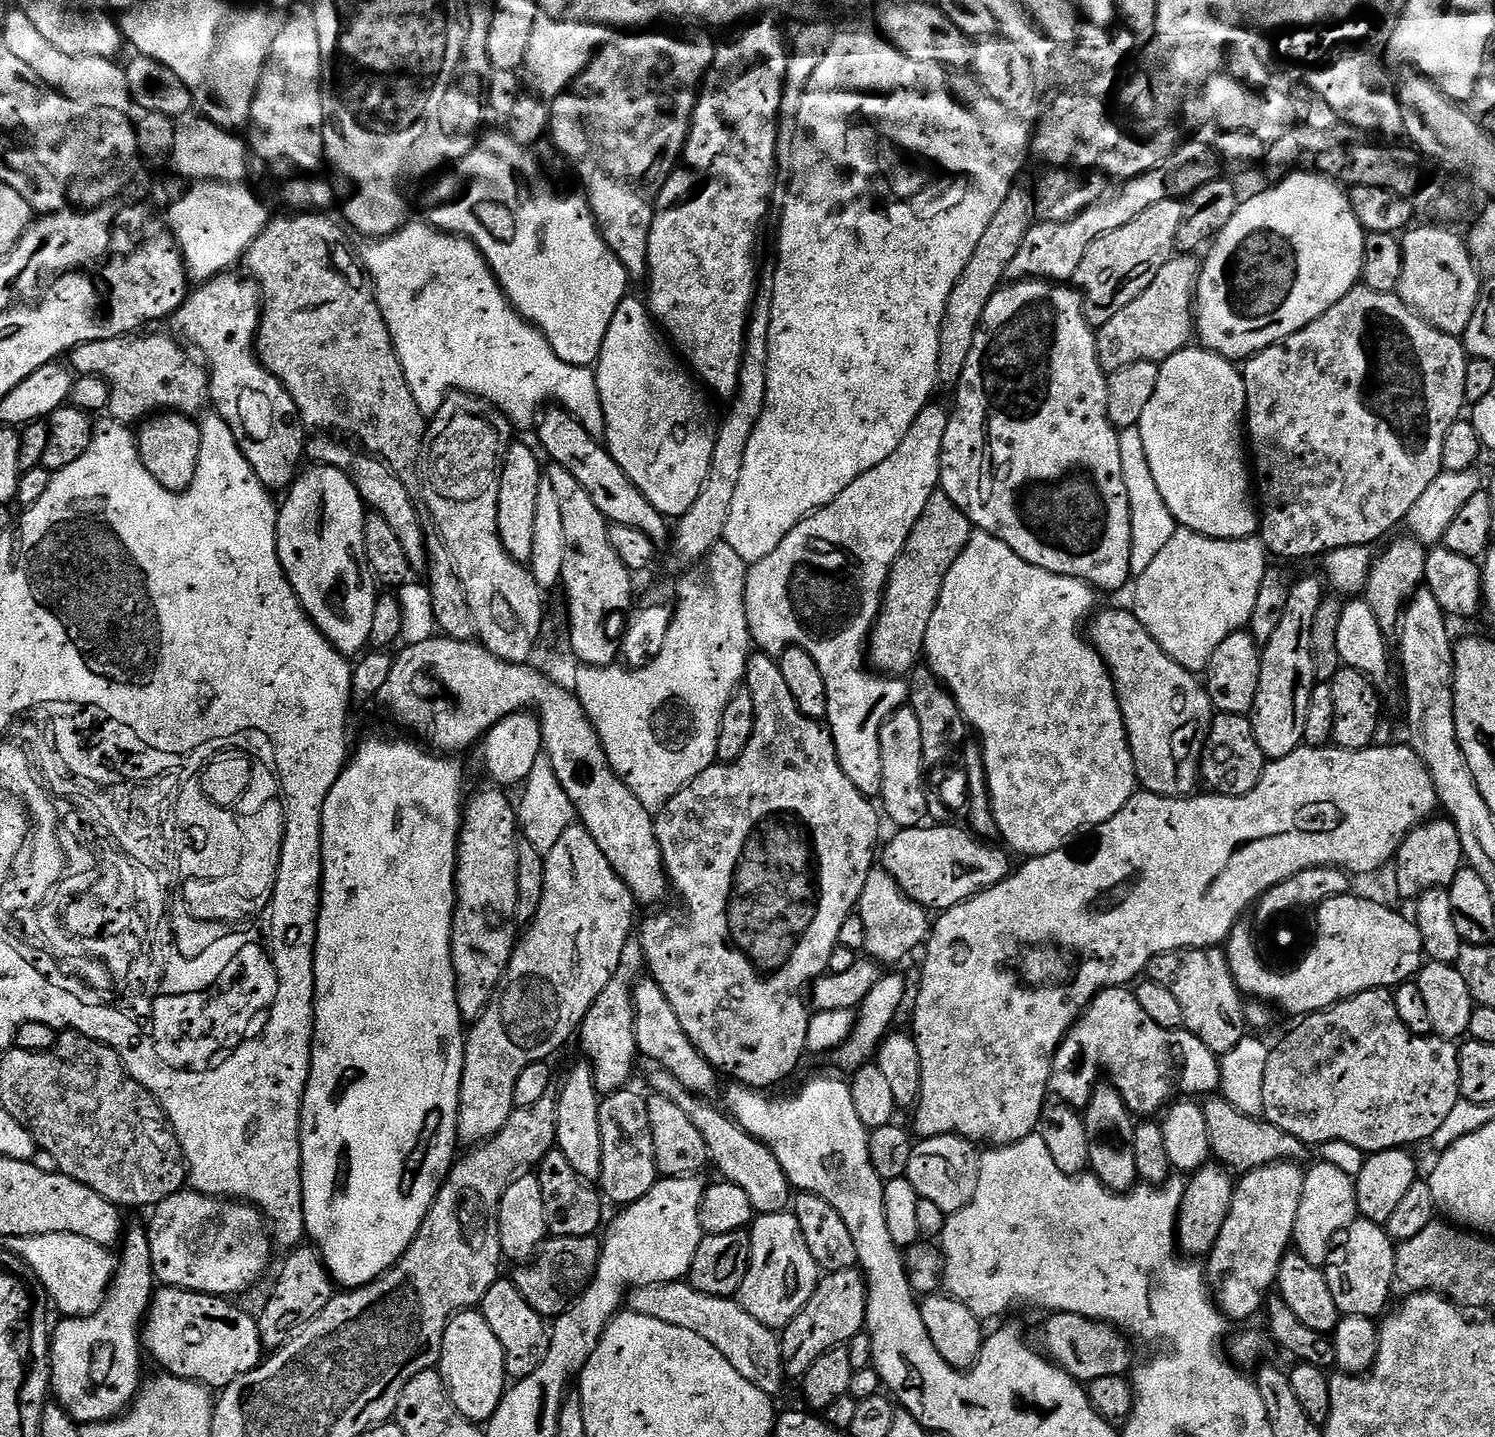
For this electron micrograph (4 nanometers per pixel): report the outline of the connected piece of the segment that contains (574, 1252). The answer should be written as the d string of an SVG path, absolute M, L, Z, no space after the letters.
M599 1235L582 1238L552 1236L544 1241L531 1262L517 1267L516 1273L511 1273L510 1279L522 1294L522 1298L526 1298L530 1306L534 1306L538 1315L545 1318L561 1316L591 1286L592 1279L596 1277L601 1247L602 1240Z

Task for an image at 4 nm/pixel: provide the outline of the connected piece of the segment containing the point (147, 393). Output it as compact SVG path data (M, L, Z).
M129 334L79 344L70 353L73 364L71 367L80 376L101 376L108 383L110 386L108 412L111 419L118 421L119 424L136 426L153 414L199 417L199 412L204 407L207 409L210 404L207 371L199 363L196 365L171 335L139 336Z

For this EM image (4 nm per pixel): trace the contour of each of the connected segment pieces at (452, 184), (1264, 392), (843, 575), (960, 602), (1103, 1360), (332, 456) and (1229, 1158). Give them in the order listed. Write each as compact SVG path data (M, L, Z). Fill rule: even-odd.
M503 131L500 132L490 133L485 140L484 137L477 139L476 145L470 150L470 154L466 154L463 158L457 160L451 170L445 171L439 177L441 180L432 188L433 208L428 212L427 223L441 232L448 233L450 236L462 236L465 240L472 241L472 245L486 258L490 270L495 274L496 281L500 284L500 289L508 295L508 302L512 305L512 309L523 320L533 324L547 338L554 354L558 354L558 358L562 358L562 362L579 368L595 365L600 358L602 342L606 338L606 330L610 330L610 318L614 318L614 310L618 310L618 306L624 301L624 297L629 295L629 274L622 266L622 262L618 262L618 258L606 246L606 242L600 233L600 227L596 224L596 219L592 217L587 199L580 194L568 197L559 196L555 192L557 189L546 179L535 155L529 149L523 148L518 142L514 142L511 136Z
M1357 286L1349 290L1346 298L1342 298L1334 306L1330 306L1330 310L1326 310L1326 314L1322 314L1314 322L1307 324L1302 330L1298 330L1294 334L1290 334L1290 338L1280 340L1274 346L1270 346L1266 350L1257 352L1255 356L1249 356L1242 364L1242 375L1244 385L1246 386L1246 398L1248 399L1248 411L1246 413L1246 440L1250 445L1250 464L1254 469L1254 488L1258 493L1258 511L1260 513L1260 530L1258 538L1263 542L1265 549L1273 557L1281 556L1284 560L1308 560L1311 556L1317 558L1323 557L1325 554L1338 550L1339 548L1362 548L1365 546L1375 545L1375 540L1383 538L1387 532L1395 530L1399 524L1403 525L1408 519L1410 510L1414 506L1414 502L1418 502L1418 498L1422 498L1422 494L1426 494L1430 482L1434 482L1434 478L1438 478L1444 471L1444 463L1442 462L1442 446L1446 442L1446 434L1450 430L1450 426L1454 426L1457 420L1461 419L1463 410L1466 408L1464 395L1466 394L1466 366L1470 357L1464 350L1464 341L1459 336L1451 336L1442 330L1438 330L1434 326L1430 326L1420 317L1417 312L1413 312L1411 308L1404 305L1396 292L1379 292L1378 290L1370 290L1363 286Z
M930 402L924 407L922 414L918 414L918 418L914 418L914 426L910 426L910 434L906 434L906 438L902 438L902 446L898 446L898 450L894 450L894 454L890 454L890 458L886 458L886 462L878 462L878 466L874 466L874 470L866 470L866 474L862 474L857 480L850 482L850 486L846 486L846 490L842 490L842 494L834 502L830 502L826 507L820 508L811 516L807 516L798 526L794 526L794 530L790 530L790 534L786 534L786 538L782 538L782 542L778 542L778 550L774 550L774 554L766 554L766 558L762 558L757 564L749 567L748 577L746 578L744 605L746 606L748 635L751 643L755 647L757 644L760 647L757 649L761 653L777 658L783 654L785 648L804 648L806 654L811 656L820 654L820 651L824 648L823 632L824 619L828 616L828 596L832 596L832 660L818 659L818 670L822 670L825 674L830 674L830 721L832 720L830 731L834 738L838 760L846 774L846 778L850 778L850 782L854 782L854 786L858 786L858 790L862 790L862 794L869 798L879 797L882 790L882 750L880 749L882 726L899 708L903 708L909 703L910 684L907 679L889 678L870 670L869 665L866 663L868 637L872 635L872 628L876 624L877 618L880 617L880 607L884 604L884 588L888 585L888 576L892 573L894 562L904 553L904 547L918 522L918 518L922 518L922 514L926 510L926 502L930 502L932 495L940 488L942 438L946 438L946 426L948 425L950 412L947 407L944 409L942 405L936 403Z
M979 530L973 531L970 542L962 550L962 554L958 554L958 558L954 562L954 566L950 566L950 570L946 574L946 578L942 582L942 594L938 598L938 606L934 606L934 618L930 618L930 630L926 630L926 642L924 643L924 656L926 657L927 667L932 669L934 675L940 679L941 684L951 692L952 697L956 699L956 704L960 707L960 713L964 715L964 719L973 733L980 732L980 741L978 741L978 747L984 758L984 778L988 782L988 799L990 801L990 807L992 810L992 817L996 823L996 832L998 836L1001 836L1005 840L1003 843L1007 845L1013 853L1021 852L1021 857L1031 858L1033 856L1045 856L1051 852L1061 851L1065 847L1064 844L1071 838L1075 832L1080 832L1083 828L1088 830L1095 830L1096 827L1102 822L1106 822L1110 818L1114 818L1114 814L1118 814L1118 810L1122 810L1122 806L1126 806L1126 802L1132 796L1132 793L1137 791L1138 781L1136 779L1136 763L1132 757L1132 751L1128 748L1128 734L1126 732L1126 726L1124 725L1124 719L1122 718L1122 710L1120 709L1120 703L1118 702L1118 694L1116 693L1116 687L1112 681L1112 673L1108 671L1108 668L1104 664L1104 659L1097 654L1095 648L1091 643L1080 633L1080 627L1089 623L1090 617L1097 611L1098 605L1096 605L1096 596L1098 597L1097 589L1092 585L1087 584L1084 580L1078 578L1070 578L1069 576L1063 576L1062 574L1054 574L1050 570L1042 570L1038 566L1030 566L1030 562L1026 562L1022 558L1018 558L1018 554L1014 554L1014 550L1010 550L1010 546L1006 546L1006 542L1002 542L1000 537L991 536L988 532L982 532Z
M1053 1312L1047 1319L1044 1324L1043 1351L1047 1359L1066 1370L1066 1374L1070 1374L1076 1380L1087 1382L1098 1378L1124 1376L1127 1368L1133 1367L1133 1345L1119 1328L1114 1328L1111 1324L1102 1324L1098 1320L1088 1320L1073 1312Z
M316 434L307 441L306 456L313 465L326 468L337 468L347 472L349 478L356 483L356 489L360 492L360 499L375 515L386 518L390 522L390 530L398 537L402 545L402 551L406 558L410 558L410 566L413 573L420 574L428 567L428 532L422 521L421 513L416 511L413 493L408 487L392 473L391 468L383 460L371 455L359 456L352 448L339 444L336 439L328 434ZM329 436L329 437L328 437Z
M1208 1098L1203 1101L1202 1107L1206 1116L1206 1130L1210 1130L1212 1155L1233 1173L1253 1172L1271 1164L1304 1162L1308 1156L1309 1149L1298 1138L1294 1138L1294 1134L1278 1130L1278 1126L1269 1120L1240 1113L1226 1099Z

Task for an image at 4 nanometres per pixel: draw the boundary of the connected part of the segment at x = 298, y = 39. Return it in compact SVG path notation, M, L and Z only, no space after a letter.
M311 7L291 9L287 22L282 26L282 34L274 38L272 53L268 56L258 82L258 90L252 107L250 121L250 148L269 169L280 176L292 176L295 172L316 172L320 163L325 163L324 154L324 99L320 93L322 74L322 46L318 46L318 22Z

